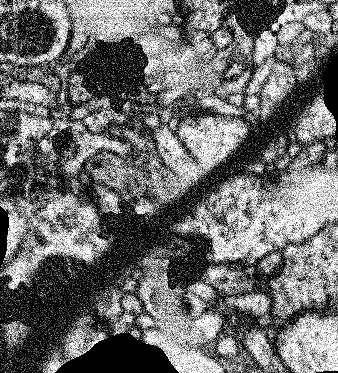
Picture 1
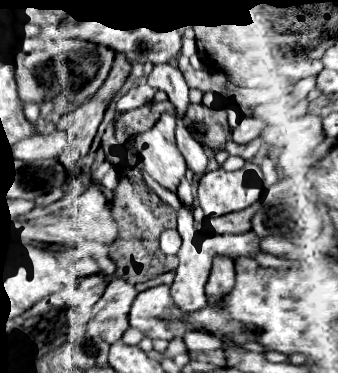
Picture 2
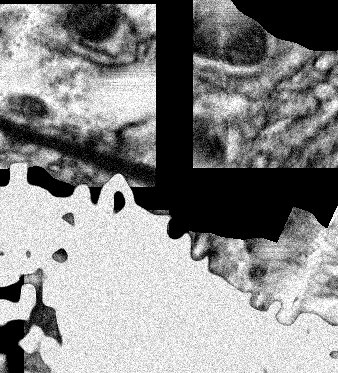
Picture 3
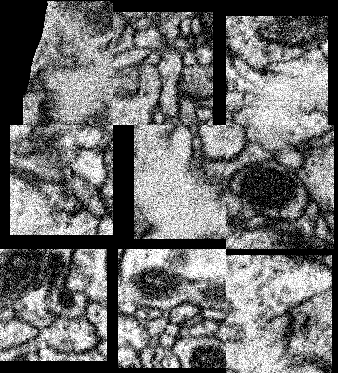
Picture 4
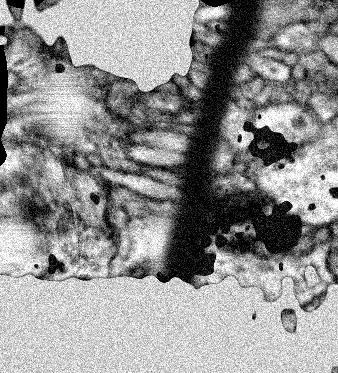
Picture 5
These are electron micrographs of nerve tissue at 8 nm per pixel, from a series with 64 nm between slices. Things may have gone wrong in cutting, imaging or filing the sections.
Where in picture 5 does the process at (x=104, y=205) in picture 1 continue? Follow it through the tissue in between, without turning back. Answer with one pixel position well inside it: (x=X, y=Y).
(x=116, y=217)

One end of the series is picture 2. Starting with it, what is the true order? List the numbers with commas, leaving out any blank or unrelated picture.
2, 4, 3, 1, 5

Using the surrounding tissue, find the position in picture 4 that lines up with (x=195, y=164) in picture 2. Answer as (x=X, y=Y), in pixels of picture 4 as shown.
(x=171, y=120)

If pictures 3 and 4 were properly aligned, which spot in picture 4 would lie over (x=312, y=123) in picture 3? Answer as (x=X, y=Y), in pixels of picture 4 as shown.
(x=133, y=104)

